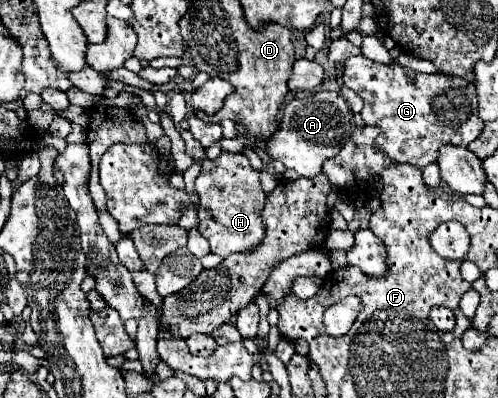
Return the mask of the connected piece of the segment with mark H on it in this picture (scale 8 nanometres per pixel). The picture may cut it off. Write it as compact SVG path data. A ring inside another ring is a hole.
M179 130L181 138L185 140L185 152L193 160L201 160L203 168L201 174L195 180L195 192L199 194L199 226L197 230L209 240L211 252L227 258L233 252L247 252L253 246L257 246L263 240L265 226L261 222L261 212L265 208L267 194L261 188L259 170L255 170L247 156L243 154L231 154L223 152L217 160L209 160L205 156L203 146L195 142L193 134L189 130Z

